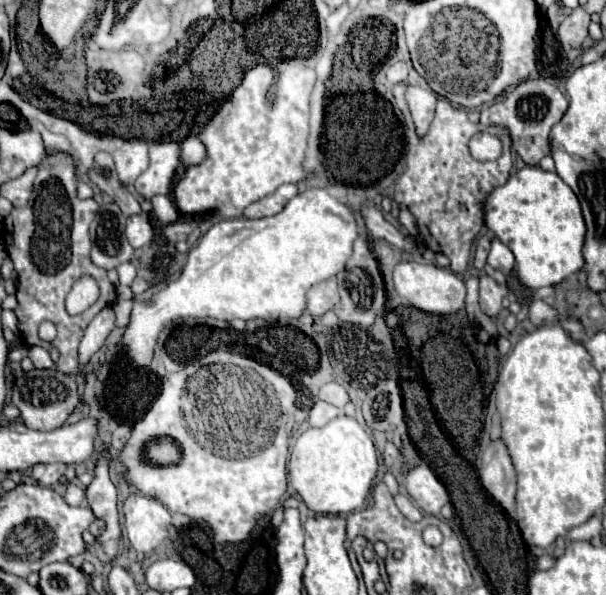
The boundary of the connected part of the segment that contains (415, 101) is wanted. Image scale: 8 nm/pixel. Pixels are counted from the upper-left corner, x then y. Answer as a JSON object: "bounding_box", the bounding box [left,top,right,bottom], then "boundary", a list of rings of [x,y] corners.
{"bounding_box":[407,86,437,136],"boundary":[[[409,86],[407,88],[407,102],[409,102],[409,110],[413,114],[417,132],[423,136],[435,116],[435,104],[437,104],[437,94],[431,90],[423,90],[423,88],[415,88]]]}

